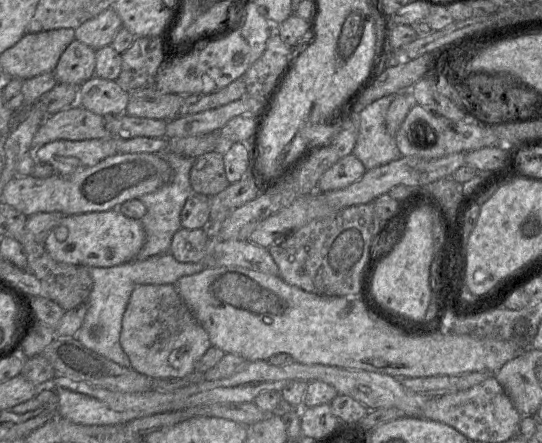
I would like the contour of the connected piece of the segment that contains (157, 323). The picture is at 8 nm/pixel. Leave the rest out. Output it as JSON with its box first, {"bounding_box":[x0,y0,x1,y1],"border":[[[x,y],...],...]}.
{"bounding_box":[120,284,211,379],"border":[[[172,284],[166,285],[138,285],[134,288],[131,297],[128,301],[126,310],[122,319],[122,328],[120,334],[120,345],[128,356],[131,364],[131,369],[145,375],[151,379],[182,379],[187,375],[194,372],[196,362],[205,354],[205,352],[211,347],[209,336],[202,325],[194,317],[188,306],[182,300],[178,294],[176,288]]]}

